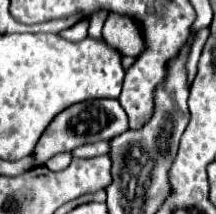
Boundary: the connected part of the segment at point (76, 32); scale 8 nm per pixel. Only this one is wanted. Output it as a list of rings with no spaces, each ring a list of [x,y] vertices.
[[[79,20],[75,26],[67,28],[67,30],[61,30],[59,36],[69,40],[69,42],[81,42],[83,38],[87,38],[87,26],[89,26],[89,20]]]

